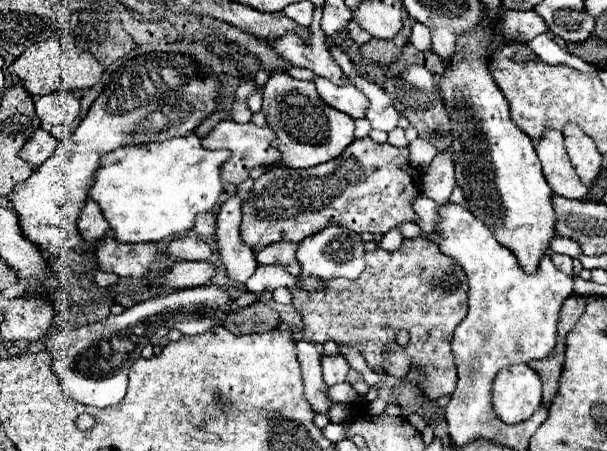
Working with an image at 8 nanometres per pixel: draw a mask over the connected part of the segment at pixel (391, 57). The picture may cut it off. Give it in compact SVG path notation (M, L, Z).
M404 16L404 28L400 30L400 34L392 40L380 40L380 38L372 38L368 44L364 44L360 48L362 56L366 60L372 60L374 64L382 64L382 66L390 66L394 62L400 60L402 56L402 48L406 46L408 42L408 36L410 36L410 28L412 28L412 22L408 16Z

